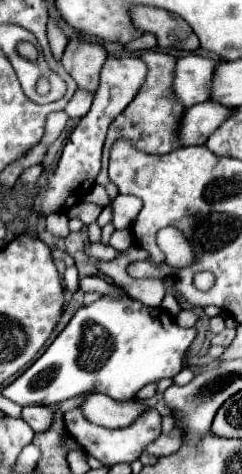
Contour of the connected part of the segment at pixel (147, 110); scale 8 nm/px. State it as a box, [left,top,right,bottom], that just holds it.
[96,51,184,201]

